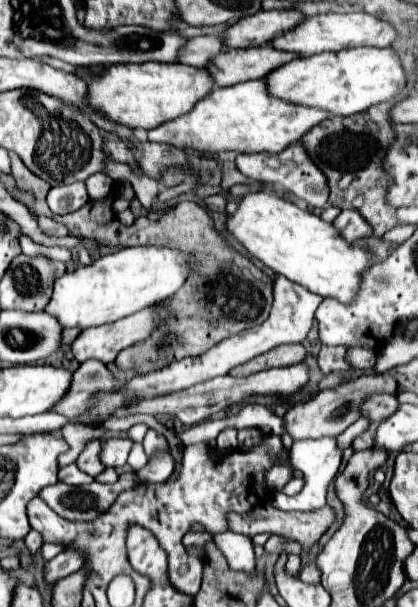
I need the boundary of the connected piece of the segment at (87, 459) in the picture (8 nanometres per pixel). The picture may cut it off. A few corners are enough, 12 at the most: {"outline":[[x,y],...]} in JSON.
{"outline":[[100,440],[86,442],[76,460],[82,472],[96,476],[106,468],[98,462]]}

